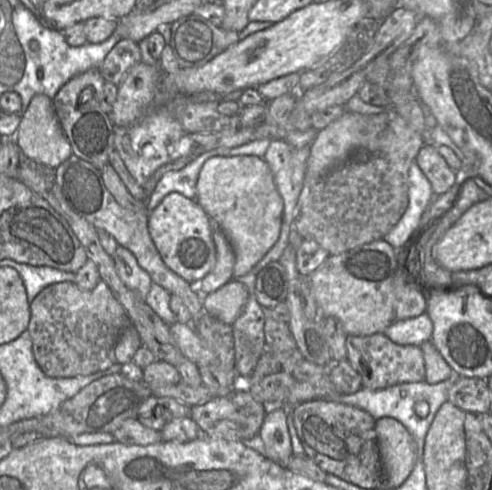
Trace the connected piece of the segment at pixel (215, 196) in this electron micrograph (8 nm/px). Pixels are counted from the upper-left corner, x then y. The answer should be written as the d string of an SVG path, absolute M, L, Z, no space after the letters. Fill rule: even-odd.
M257 156L212 157L202 165L196 201L229 240L234 254L234 277L248 274L279 238L283 201L269 165Z

